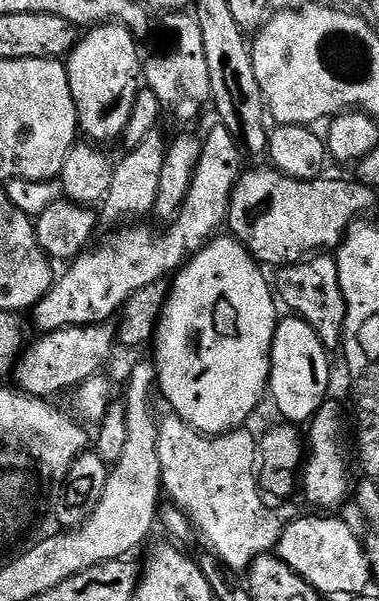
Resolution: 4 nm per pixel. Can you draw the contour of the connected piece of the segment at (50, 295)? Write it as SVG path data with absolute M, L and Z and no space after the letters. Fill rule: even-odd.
M221 123L211 134L206 134L201 159L195 168L195 178L179 216L166 226L164 237L154 237L147 229L123 227L119 237L104 243L100 249L88 248L70 262L67 274L60 276L50 291L36 303L33 316L40 334L58 329L101 325L110 322L127 304L127 300L141 287L162 281L187 264L189 258L202 249L224 228L231 192L239 180L241 150L238 141L229 135ZM168 273L168 275L166 274ZM115 313L115 314L114 314Z

